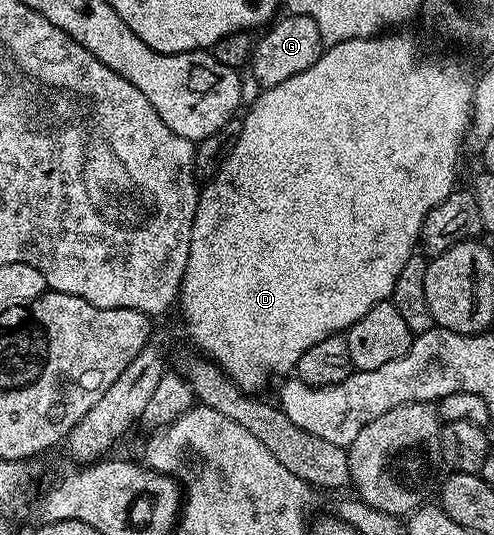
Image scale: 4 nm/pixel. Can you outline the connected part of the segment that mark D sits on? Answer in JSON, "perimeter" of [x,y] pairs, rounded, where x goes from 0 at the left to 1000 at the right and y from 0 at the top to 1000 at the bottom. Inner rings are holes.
{"perimeter":[[[767,64],[749,69],[745,75],[698,75],[686,82],[670,82],[654,95],[646,112],[634,116],[632,123],[623,123],[619,131],[609,131],[595,144],[567,153],[565,159],[530,168],[524,181],[518,183],[516,194],[506,198],[496,211],[500,217],[492,215],[488,219],[490,249],[470,280],[470,288],[462,288],[453,310],[445,310],[441,323],[429,335],[415,338],[413,350],[403,357],[397,400],[389,415],[381,490],[372,505],[368,536],[360,542],[356,568],[362,578],[368,574],[368,591],[377,596],[377,613],[385,619],[395,647],[409,656],[405,660],[415,662],[439,680],[496,735],[520,735],[524,731],[520,725],[536,714],[538,703],[571,707],[593,697],[603,686],[607,662],[615,662],[615,654],[640,647],[640,639],[656,639],[656,632],[698,622],[700,615],[713,611],[723,598],[737,594],[737,587],[745,587],[745,579],[753,579],[753,572],[761,572],[771,561],[787,561],[794,542],[802,535],[802,520],[808,516],[810,505],[818,505],[818,490],[826,490],[826,482],[840,477],[842,465],[848,462],[856,407],[866,400],[866,393],[874,393],[874,385],[891,385],[891,378],[899,378],[899,370],[907,370],[907,363],[921,357],[919,335],[927,329],[927,290],[939,284],[943,241],[951,237],[951,213],[960,200],[955,142],[951,150],[949,138],[919,112],[877,112],[870,105],[852,105],[846,99],[844,86],[838,84],[836,71],[830,67],[789,65],[798,64]]]}

